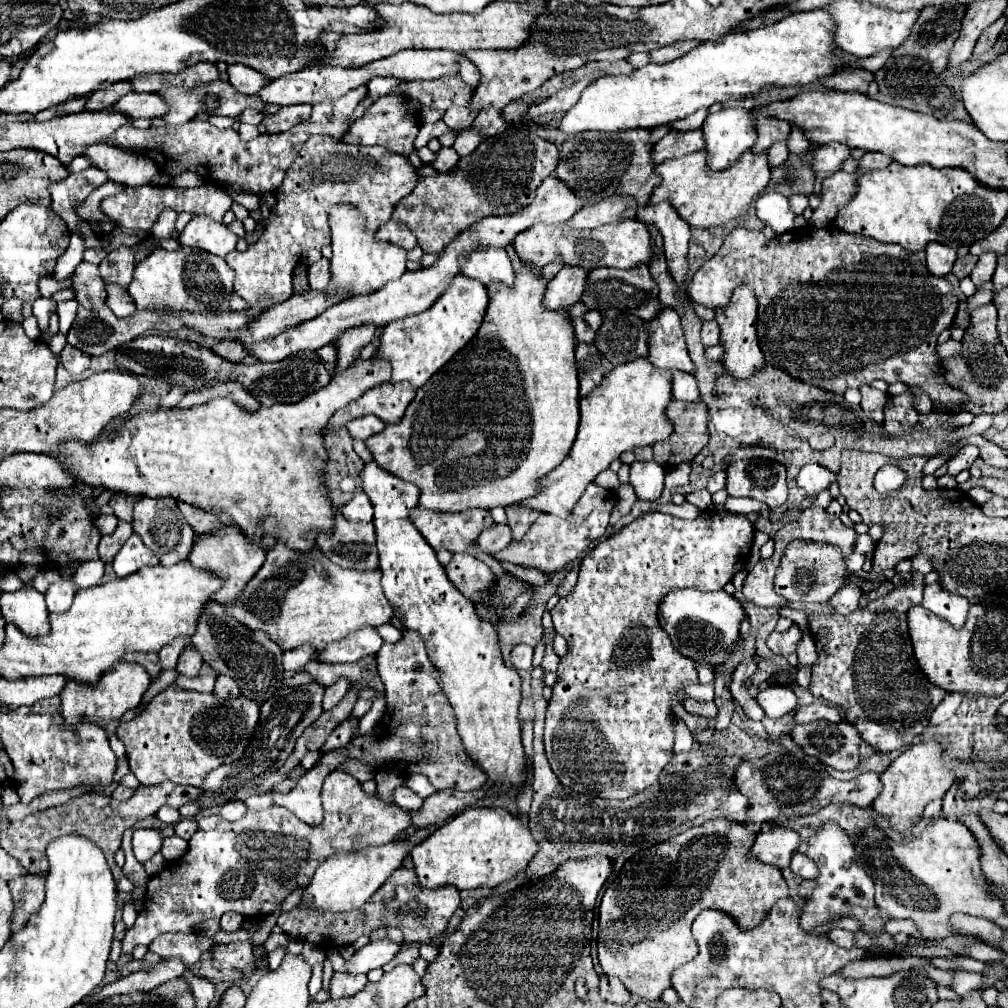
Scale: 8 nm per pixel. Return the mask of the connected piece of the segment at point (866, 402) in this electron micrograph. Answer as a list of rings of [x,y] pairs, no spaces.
[[[860,386],[860,392],[862,392],[862,410],[876,422],[882,422],[884,420],[884,406],[886,406],[886,400],[888,400],[888,394],[882,392],[882,390],[876,390],[872,386]]]

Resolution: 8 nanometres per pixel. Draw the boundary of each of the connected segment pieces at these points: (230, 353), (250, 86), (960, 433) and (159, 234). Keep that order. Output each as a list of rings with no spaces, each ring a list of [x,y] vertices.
[[[230,340],[216,342],[216,344],[212,346],[212,352],[218,354],[218,356],[222,356],[224,360],[236,362],[236,364],[240,364],[240,362],[242,362],[242,364],[254,364],[254,362],[256,362],[256,358],[250,356],[240,342],[230,342]]]
[[[230,64],[230,66],[226,66],[226,74],[228,74],[228,82],[238,92],[242,92],[242,94],[254,94],[262,84],[270,82],[262,74],[254,72],[248,66],[242,66],[242,64]]]
[[[979,414],[975,416],[970,425],[954,430],[950,434],[950,437],[953,441],[955,441],[971,435],[980,435],[983,431],[987,430],[991,426],[993,417],[994,416],[992,414]]]
[[[164,210],[164,212],[160,214],[160,218],[156,220],[156,224],[152,226],[152,236],[154,236],[154,238],[160,238],[160,240],[172,238],[172,232],[174,232],[176,218],[178,218],[178,214],[176,214],[174,210]]]

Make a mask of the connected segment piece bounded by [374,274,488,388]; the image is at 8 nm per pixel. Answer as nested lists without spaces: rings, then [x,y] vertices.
[[[456,274],[448,290],[424,312],[408,316],[404,320],[394,320],[384,326],[380,336],[380,346],[374,354],[376,360],[386,360],[392,366],[390,384],[410,382],[412,388],[420,388],[430,380],[430,376],[440,370],[480,328],[484,312],[488,306],[488,292],[484,284]]]

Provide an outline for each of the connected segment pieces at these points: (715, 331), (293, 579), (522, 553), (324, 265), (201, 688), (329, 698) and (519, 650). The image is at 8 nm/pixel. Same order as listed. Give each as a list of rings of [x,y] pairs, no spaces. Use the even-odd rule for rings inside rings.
[[[708,320],[702,326],[702,344],[704,346],[712,346],[720,342],[720,328],[716,324],[716,320]]]
[[[282,540],[272,548],[272,552],[266,554],[264,566],[248,582],[242,596],[234,604],[226,606],[226,610],[238,622],[246,624],[250,630],[266,632],[282,650],[292,650],[302,644],[312,644],[316,650],[322,650],[326,644],[342,640],[344,636],[360,630],[366,624],[378,628],[390,622],[392,618],[392,606],[380,586],[380,568],[374,568],[372,572],[356,572],[354,568],[340,568],[332,564],[326,556],[322,556],[322,552],[316,548],[312,548],[310,552],[296,552],[288,548]],[[316,562],[324,566],[322,574],[316,572],[314,568]]]
[[[592,482],[568,518],[560,520],[558,516],[538,516],[538,520],[530,526],[530,530],[524,534],[522,540],[510,542],[508,548],[496,552],[494,558],[498,562],[510,562],[526,568],[540,568],[548,574],[556,574],[568,562],[582,556],[590,548],[590,544],[594,544],[604,536],[614,506],[616,506],[616,494]]]
[[[322,258],[316,264],[312,264],[310,268],[312,268],[312,284],[310,284],[310,288],[312,290],[324,290],[328,286],[328,280],[332,280],[330,260]]]
[[[176,676],[174,684],[176,684],[176,688],[184,688],[184,690],[192,690],[192,692],[212,692],[214,682],[216,682],[216,676],[196,676],[196,678]]]
[[[340,678],[336,684],[328,686],[328,688],[326,688],[326,694],[324,694],[324,702],[322,702],[324,710],[334,708],[334,706],[342,700],[342,696],[346,694],[346,690],[348,690],[348,688],[350,688],[350,682],[348,682],[346,678]]]
[[[518,644],[512,650],[512,664],[516,670],[530,670],[532,668],[532,648],[526,644]]]

